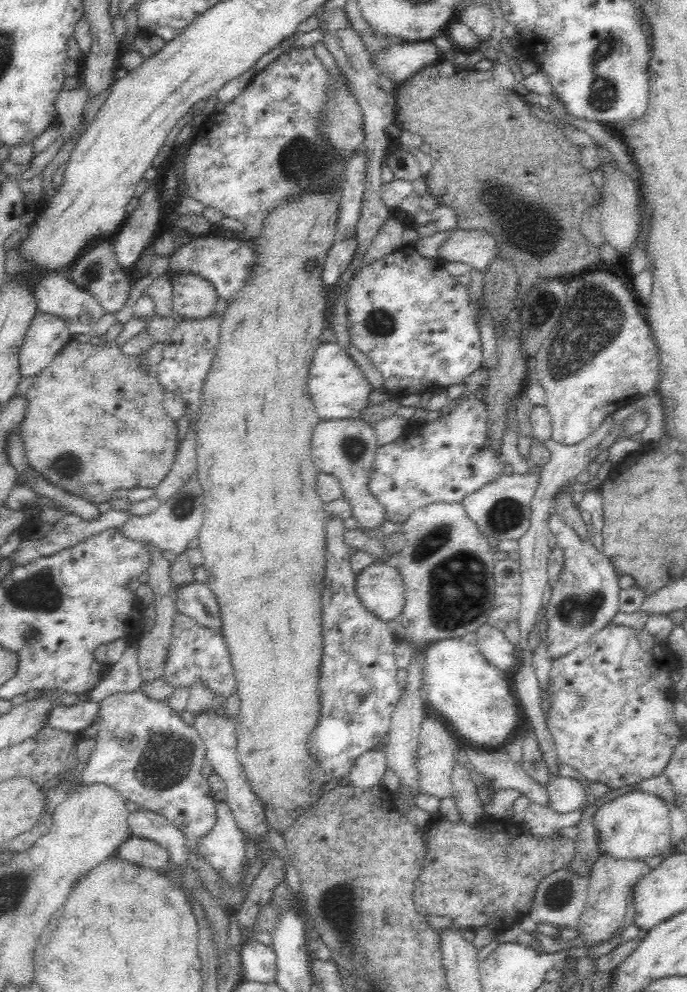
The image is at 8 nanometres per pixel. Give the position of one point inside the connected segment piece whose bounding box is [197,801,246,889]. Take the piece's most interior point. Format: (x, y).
(223, 847)

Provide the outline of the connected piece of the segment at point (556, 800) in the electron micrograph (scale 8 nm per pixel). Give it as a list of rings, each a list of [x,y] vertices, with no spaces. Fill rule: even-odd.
[[[551,777],[547,786],[548,807],[555,813],[566,814],[582,807],[587,791],[580,781],[565,777]]]

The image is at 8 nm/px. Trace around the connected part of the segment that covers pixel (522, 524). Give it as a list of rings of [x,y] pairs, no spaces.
[[[506,472],[494,482],[486,484],[477,492],[466,496],[461,501],[464,511],[470,520],[476,523],[478,530],[486,539],[495,541],[516,540],[517,542],[526,534],[531,521],[531,501],[539,484],[539,474],[528,473],[520,475]]]

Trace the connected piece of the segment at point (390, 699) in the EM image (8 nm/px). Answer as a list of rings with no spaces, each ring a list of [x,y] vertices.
[[[344,9],[330,10],[326,14],[319,17],[319,28],[325,30],[323,42],[332,56],[335,58],[338,68],[345,75],[348,81],[348,86],[341,86],[332,79],[332,86],[330,86],[330,96],[325,102],[325,109],[323,114],[323,123],[321,124],[321,132],[327,136],[330,144],[333,144],[337,150],[341,150],[345,158],[349,158],[352,152],[358,148],[365,148],[367,152],[367,173],[366,184],[362,198],[362,208],[360,208],[360,216],[358,216],[357,228],[352,237],[356,239],[356,248],[354,248],[354,256],[348,264],[348,268],[340,275],[340,278],[332,287],[327,287],[322,284],[322,266],[326,260],[326,254],[332,244],[334,244],[334,234],[336,234],[337,220],[339,206],[341,203],[340,192],[338,194],[332,191],[316,191],[313,193],[304,193],[300,195],[298,200],[290,202],[290,204],[280,205],[267,216],[267,223],[264,224],[262,232],[253,237],[252,248],[258,256],[255,262],[255,274],[252,280],[247,280],[247,285],[243,286],[242,292],[231,302],[228,303],[227,310],[221,318],[219,343],[216,349],[215,359],[212,361],[210,370],[203,386],[203,400],[200,403],[199,418],[197,430],[197,477],[200,482],[203,496],[205,499],[204,510],[202,514],[202,526],[200,532],[197,534],[198,549],[201,550],[204,557],[203,568],[206,570],[207,579],[205,583],[216,594],[218,606],[220,606],[220,620],[222,628],[220,632],[224,637],[224,642],[228,646],[228,656],[230,663],[232,663],[232,674],[234,681],[236,681],[236,695],[240,698],[240,709],[236,716],[236,756],[240,761],[240,767],[244,769],[244,775],[250,783],[252,793],[256,798],[262,802],[262,808],[268,807],[273,810],[280,810],[277,812],[280,816],[290,811],[297,811],[297,817],[309,811],[317,800],[326,792],[325,785],[332,778],[347,778],[352,765],[356,759],[365,752],[377,748],[382,743],[384,734],[389,732],[391,725],[391,718],[394,709],[398,705],[401,698],[401,690],[397,683],[397,674],[399,668],[396,668],[396,657],[394,650],[398,644],[397,638],[387,622],[380,620],[376,615],[364,608],[360,602],[359,596],[356,594],[356,576],[352,572],[350,556],[352,548],[349,547],[344,540],[345,532],[344,520],[336,516],[331,516],[326,522],[326,510],[324,509],[324,502],[317,494],[317,474],[319,471],[315,468],[311,456],[312,436],[314,428],[321,422],[310,393],[308,393],[308,372],[310,362],[316,347],[322,344],[322,330],[331,328],[333,326],[333,304],[338,297],[346,294],[351,280],[358,272],[357,268],[361,266],[361,260],[364,258],[366,251],[370,248],[370,244],[380,228],[386,224],[386,219],[389,217],[391,210],[382,202],[381,188],[382,179],[380,179],[380,169],[384,165],[384,158],[386,158],[386,148],[390,144],[390,137],[384,131],[388,124],[392,123],[395,118],[396,99],[393,94],[394,85],[389,82],[384,76],[381,76],[380,71],[372,65],[370,55],[366,49],[360,35],[356,33],[351,27],[352,23],[346,19],[347,13]]]

